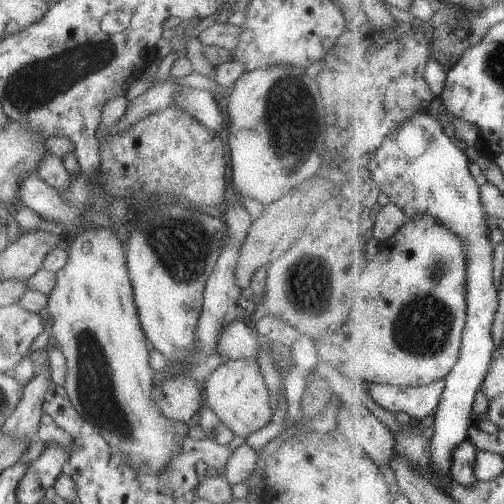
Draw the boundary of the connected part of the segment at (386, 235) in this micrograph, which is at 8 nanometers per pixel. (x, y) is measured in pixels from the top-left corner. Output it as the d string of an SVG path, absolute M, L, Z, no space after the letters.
M382 199L377 200L377 214L374 236L378 245L390 240L409 220L399 206Z

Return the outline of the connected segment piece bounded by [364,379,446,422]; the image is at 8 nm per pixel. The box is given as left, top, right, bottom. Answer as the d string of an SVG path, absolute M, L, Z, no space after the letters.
M442 379L419 387L401 387L382 383L364 383L364 387L382 409L390 411L391 414L407 413L415 422L435 415L446 388L446 380Z

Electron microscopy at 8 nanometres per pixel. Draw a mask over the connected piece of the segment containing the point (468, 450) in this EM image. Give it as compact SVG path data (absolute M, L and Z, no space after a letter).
M468 438L455 450L451 476L456 484L472 488L479 482L475 475L475 462L480 451Z

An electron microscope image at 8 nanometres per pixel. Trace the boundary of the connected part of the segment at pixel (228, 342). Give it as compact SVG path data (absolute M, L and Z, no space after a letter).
M234 319L219 334L215 352L221 358L221 363L234 359L256 360L257 346L254 330L247 328L243 321Z

